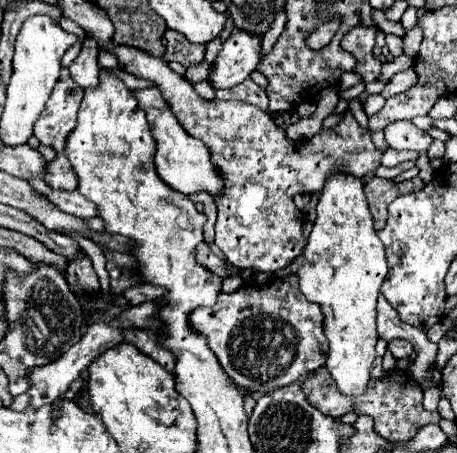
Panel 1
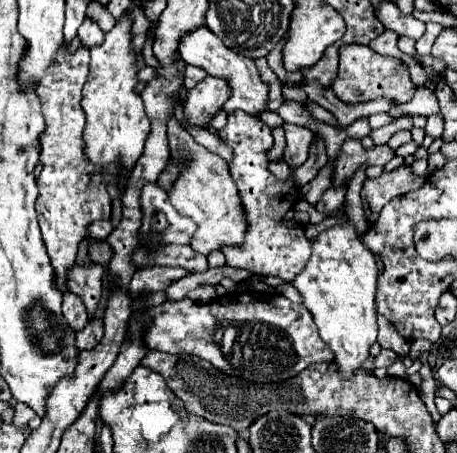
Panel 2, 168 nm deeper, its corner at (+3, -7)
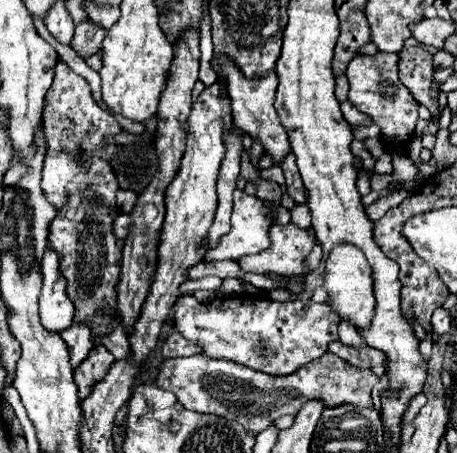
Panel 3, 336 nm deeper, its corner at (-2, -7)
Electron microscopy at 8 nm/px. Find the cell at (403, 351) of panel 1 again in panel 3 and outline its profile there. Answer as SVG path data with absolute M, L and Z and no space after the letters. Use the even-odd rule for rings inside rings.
M333 341L329 351L339 355L343 361L347 361L349 365L355 365L355 367L373 367L373 365L385 363L385 355L377 349L371 349L371 347L357 349L357 347L349 347L341 341Z

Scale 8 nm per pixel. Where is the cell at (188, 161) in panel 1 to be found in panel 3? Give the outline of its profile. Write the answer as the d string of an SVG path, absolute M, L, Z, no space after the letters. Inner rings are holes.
M235 189L233 193L233 215L231 215L231 231L221 239L221 243L215 249L207 251L207 259L209 261L221 261L221 259L241 259L245 255L253 255L253 253L261 253L263 249L267 249L271 245L269 239L269 227L271 227L271 211L265 207L263 201L259 201L253 195L247 195L240 189Z

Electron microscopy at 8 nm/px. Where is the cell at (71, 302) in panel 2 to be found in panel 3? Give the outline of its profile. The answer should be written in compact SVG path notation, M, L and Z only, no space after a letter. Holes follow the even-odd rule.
M75 323L67 331L61 333L61 339L67 343L67 349L71 351L71 365L73 369L79 367L79 363L89 355L91 351L91 339L89 339L89 327Z

